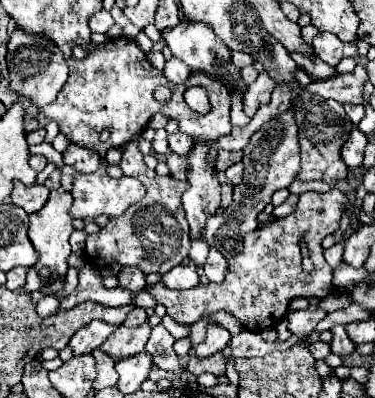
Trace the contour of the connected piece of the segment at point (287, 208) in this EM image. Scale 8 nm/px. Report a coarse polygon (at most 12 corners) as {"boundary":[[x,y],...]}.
{"boundary":[[288,196],[284,204],[274,208],[274,218],[292,214],[298,198]]}

